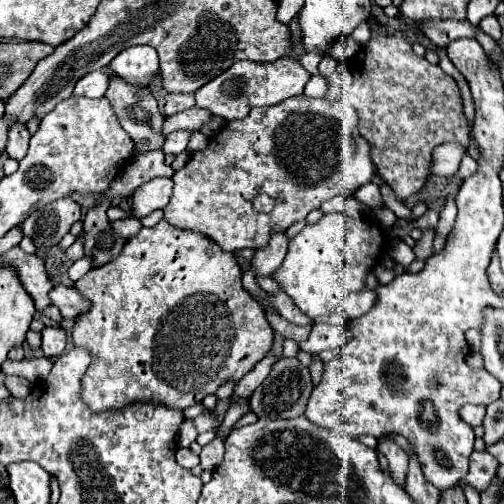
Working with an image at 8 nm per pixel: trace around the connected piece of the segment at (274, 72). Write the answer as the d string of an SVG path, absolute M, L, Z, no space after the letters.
M277 59L273 63L253 63L253 61L237 61L233 67L205 83L195 91L195 105L211 111L213 115L219 115L227 121L243 119L253 107L267 107L281 103L289 97L301 95L305 89L305 83L309 81L309 73L303 69L303 65L297 59Z

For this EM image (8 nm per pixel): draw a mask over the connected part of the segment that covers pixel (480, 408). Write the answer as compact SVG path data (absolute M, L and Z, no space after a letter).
M463 405L459 409L459 417L469 423L471 427L477 427L483 423L483 417L485 417L485 405Z

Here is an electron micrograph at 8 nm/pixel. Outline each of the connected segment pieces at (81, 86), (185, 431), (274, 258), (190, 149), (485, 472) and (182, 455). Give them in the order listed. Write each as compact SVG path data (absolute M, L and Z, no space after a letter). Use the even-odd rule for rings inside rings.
M93 71L93 73L87 73L83 79L77 81L75 89L73 89L73 95L83 95L83 97L103 97L107 89L107 75L105 71Z
M185 421L185 423L179 427L177 445L179 445L179 447L189 447L189 445L195 441L195 437L197 437L197 431L195 431L195 427L193 427L189 421Z
M283 233L273 235L269 241L269 247L257 249L251 267L255 269L255 277L273 277L273 273L281 267L287 253L287 237Z
M195 131L191 137L189 137L189 145L187 145L187 153L195 153L199 149L205 149L209 143L209 139L201 133L201 131Z
M475 451L469 461L469 473L465 475L465 479L461 483L469 483L477 491L483 491L489 487L491 479L495 477L497 465L499 465L497 459L493 455L489 455L487 451L481 451L481 453Z
M179 449L177 451L177 463L185 469L191 469L191 467L199 465L199 457L195 453L191 453L189 449Z

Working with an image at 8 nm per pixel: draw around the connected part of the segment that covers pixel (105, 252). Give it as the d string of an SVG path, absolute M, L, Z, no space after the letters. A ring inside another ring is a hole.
M109 201L99 203L97 207L87 211L83 225L77 221L71 227L71 233L75 237L79 237L81 227L83 227L83 247L85 247L85 255L89 255L93 259L92 268L101 267L101 265L113 261L121 253L121 247L125 245L125 239L113 231L113 227L105 215L109 205L111 205Z

